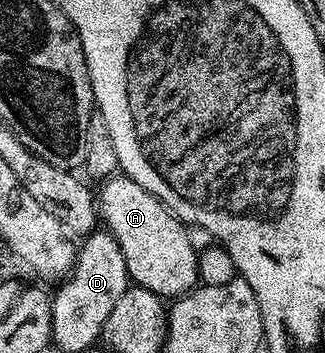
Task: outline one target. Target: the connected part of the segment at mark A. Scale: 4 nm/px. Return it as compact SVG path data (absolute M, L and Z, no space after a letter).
M114 176L104 179L100 183L101 194L96 195L99 218L107 227L109 233L115 236L119 248L123 248L123 260L127 264L127 272L130 279L136 285L147 288L153 294L157 294L162 300L176 300L182 294L188 294L198 285L197 255L198 247L193 247L189 239L190 231L186 223L182 222L172 210L166 208L154 194L147 192L135 180L124 176Z

